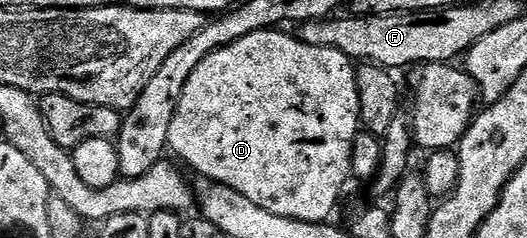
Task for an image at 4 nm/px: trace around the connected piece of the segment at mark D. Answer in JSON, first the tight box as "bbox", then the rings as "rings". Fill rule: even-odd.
{"bbox":[168,29,360,221],"rings":[[[265,29],[259,33],[248,35],[239,41],[233,41],[222,49],[217,49],[196,71],[192,71],[188,83],[184,83],[184,95],[180,95],[176,115],[172,115],[172,127],[168,131],[168,146],[171,154],[175,153],[187,170],[195,169],[199,178],[212,181],[215,185],[227,185],[232,191],[240,191],[244,199],[252,199],[264,211],[272,211],[272,215],[284,215],[288,219],[304,219],[305,221],[330,221],[334,208],[342,197],[342,188],[346,180],[351,180],[352,147],[356,135],[360,131],[360,91],[358,90],[358,70],[355,62],[340,51],[328,47],[312,47],[299,41],[297,36],[285,37],[285,32]]]}

